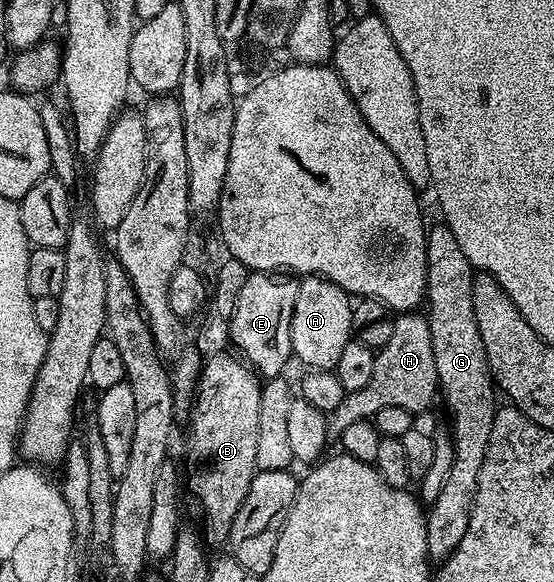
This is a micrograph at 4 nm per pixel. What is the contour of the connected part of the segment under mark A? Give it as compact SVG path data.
M305 276L298 281L299 289L292 312L289 338L292 340L291 355L300 360L307 370L334 369L341 350L353 339L351 327L352 297L345 290L324 276Z

